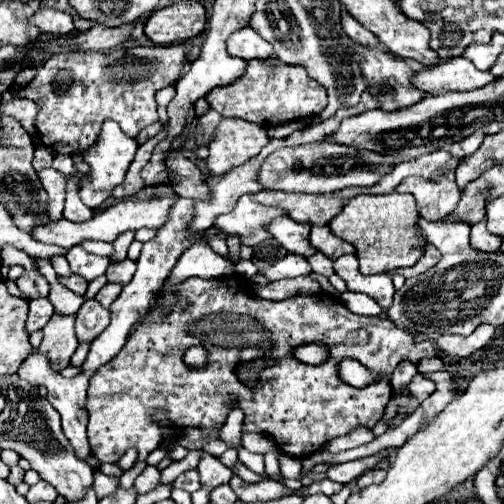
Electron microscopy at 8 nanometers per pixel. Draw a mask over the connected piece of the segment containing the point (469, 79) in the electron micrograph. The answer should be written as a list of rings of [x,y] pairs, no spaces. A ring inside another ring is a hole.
[[[464,57],[448,59],[432,67],[432,71],[414,73],[414,85],[430,95],[442,95],[448,91],[472,91],[492,83],[496,77],[490,71],[480,71],[474,67],[472,61]]]

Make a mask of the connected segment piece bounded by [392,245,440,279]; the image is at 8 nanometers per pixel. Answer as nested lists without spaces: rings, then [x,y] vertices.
[[[426,247],[424,249],[424,255],[418,259],[418,263],[416,265],[412,265],[412,267],[404,267],[404,269],[396,269],[396,271],[392,271],[392,275],[402,275],[402,277],[414,277],[414,275],[420,275],[420,273],[424,273],[424,271],[428,271],[430,267],[434,267],[436,263],[438,263],[438,259],[440,259],[440,253],[436,251],[436,247]]]

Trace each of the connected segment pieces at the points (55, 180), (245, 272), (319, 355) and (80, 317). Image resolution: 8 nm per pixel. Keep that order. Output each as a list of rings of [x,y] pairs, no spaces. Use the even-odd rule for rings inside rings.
[[[42,169],[38,173],[44,189],[48,191],[48,215],[52,215],[52,219],[60,219],[62,217],[62,209],[64,209],[64,197],[66,197],[66,177],[60,171],[50,169]]]
[[[236,259],[236,261],[232,261],[232,263],[234,263],[238,275],[242,275],[242,277],[252,277],[252,275],[258,271],[258,269],[254,267],[254,263],[252,263],[252,261],[246,261],[246,259]]]
[[[308,343],[308,345],[300,345],[300,349],[296,349],[296,357],[302,361],[302,363],[310,363],[310,365],[316,365],[316,363],[322,363],[326,359],[326,353],[320,349],[320,345],[316,343]]]
[[[86,299],[76,313],[76,335],[78,341],[94,341],[110,323],[110,311],[96,299]]]

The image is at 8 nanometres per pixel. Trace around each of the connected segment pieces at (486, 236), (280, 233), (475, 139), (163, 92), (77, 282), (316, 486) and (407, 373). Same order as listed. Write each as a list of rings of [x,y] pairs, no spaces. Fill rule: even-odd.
[[[480,221],[472,227],[472,233],[470,233],[470,245],[478,251],[498,251],[500,245],[502,245],[502,239],[488,233],[486,229],[486,221]]]
[[[282,215],[282,217],[276,217],[270,223],[266,223],[266,231],[288,253],[296,253],[296,255],[302,255],[302,257],[308,257],[308,255],[314,253],[310,249],[310,243],[308,243],[310,225],[306,225],[306,223],[296,223],[292,219],[288,219],[286,215]]]
[[[474,131],[474,133],[468,135],[466,139],[462,139],[462,141],[458,141],[458,143],[452,143],[452,147],[448,147],[448,151],[452,151],[452,155],[464,159],[464,157],[472,155],[472,153],[480,147],[484,135],[486,135],[484,131]]]
[[[170,83],[168,87],[162,87],[158,93],[156,93],[156,103],[158,103],[158,116],[159,121],[165,124],[168,121],[167,107],[168,103],[174,99],[174,87],[176,83]]]
[[[72,275],[72,277],[66,277],[66,279],[60,277],[60,283],[66,285],[68,289],[72,289],[78,295],[84,295],[86,289],[88,289],[88,283],[84,283],[84,279],[80,279],[80,275]]]
[[[322,479],[322,481],[316,481],[316,483],[312,483],[312,485],[300,487],[298,491],[302,491],[304,495],[310,495],[310,493],[326,493],[326,495],[334,495],[334,493],[338,493],[342,487],[344,487],[342,483],[334,483],[334,481]]]
[[[404,361],[404,363],[400,363],[400,367],[396,367],[396,371],[394,371],[394,375],[392,375],[390,383],[392,383],[392,387],[394,387],[396,391],[400,391],[400,389],[408,387],[410,379],[412,379],[416,373],[418,373],[416,365],[414,365],[414,363]]]

